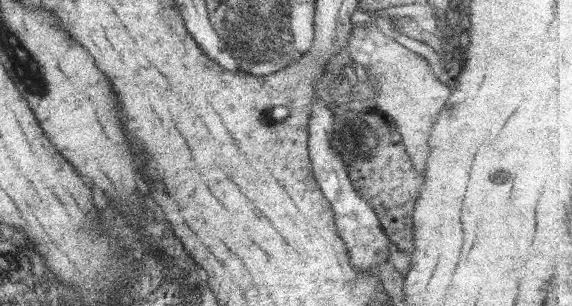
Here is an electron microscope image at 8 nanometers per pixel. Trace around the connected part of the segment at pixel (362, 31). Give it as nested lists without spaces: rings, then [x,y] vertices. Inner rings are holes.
[[[361,24],[353,28],[347,41],[347,50],[352,61],[362,65],[371,77],[375,77],[375,86],[373,87],[371,97],[372,101],[374,101],[374,109],[382,115],[389,116],[396,123],[397,130],[400,132],[414,169],[418,173],[423,173],[426,169],[430,150],[428,143],[429,133],[437,120],[438,114],[444,109],[444,105],[447,104],[453,90],[452,84],[442,83],[422,55],[416,54],[396,42],[378,24],[373,24],[370,27],[366,24]]]

